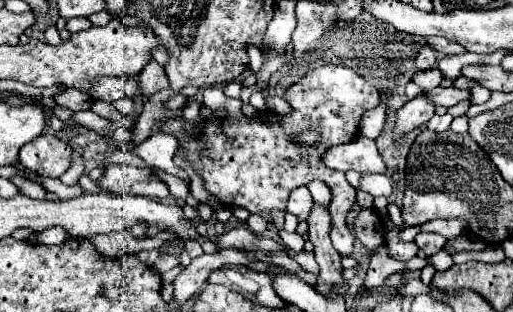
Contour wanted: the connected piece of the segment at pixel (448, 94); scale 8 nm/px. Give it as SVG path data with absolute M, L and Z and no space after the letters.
M437 87L433 91L429 91L429 97L435 105L443 105L443 107L453 107L461 101L471 101L471 91L461 91L457 87Z

